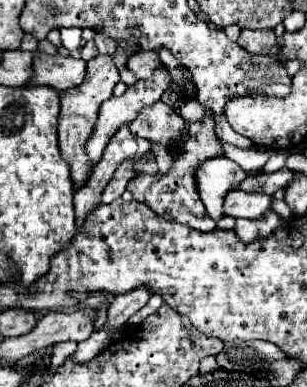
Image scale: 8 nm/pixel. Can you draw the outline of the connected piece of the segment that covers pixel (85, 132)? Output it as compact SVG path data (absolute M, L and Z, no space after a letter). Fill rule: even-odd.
M98 56L96 60L88 62L88 76L84 82L72 90L60 92L60 122L58 122L58 138L60 138L60 152L64 160L70 166L74 188L82 188L88 182L88 154L84 152L84 142L88 142L88 136L92 136L92 128L96 126L96 116L100 110L100 104L112 96L114 86L118 84L118 68L114 66L114 58L110 56Z

